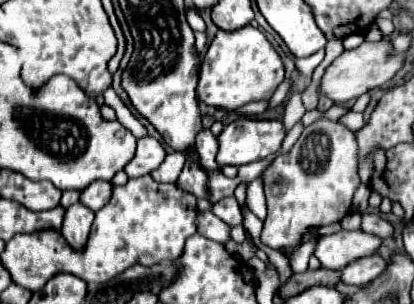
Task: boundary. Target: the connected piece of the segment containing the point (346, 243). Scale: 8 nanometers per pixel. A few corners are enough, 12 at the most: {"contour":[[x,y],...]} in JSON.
{"contour":[[340,230],[318,238],[314,256],[342,270],[374,254],[378,236]]}

